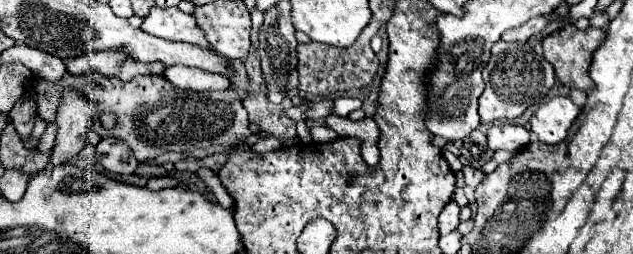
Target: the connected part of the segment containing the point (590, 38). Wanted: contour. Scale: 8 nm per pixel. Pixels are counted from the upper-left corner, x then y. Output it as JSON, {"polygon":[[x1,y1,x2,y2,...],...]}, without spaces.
{"polygon":[[567,25,567,27,559,29,557,33,551,33,551,35,543,37,543,55,555,67,555,75,565,87,569,87,569,89,575,87,575,89,583,89,583,91,593,89,593,79,589,77,591,55,597,49,597,45,605,39,605,35,607,33,603,29,579,31,573,25]]}

